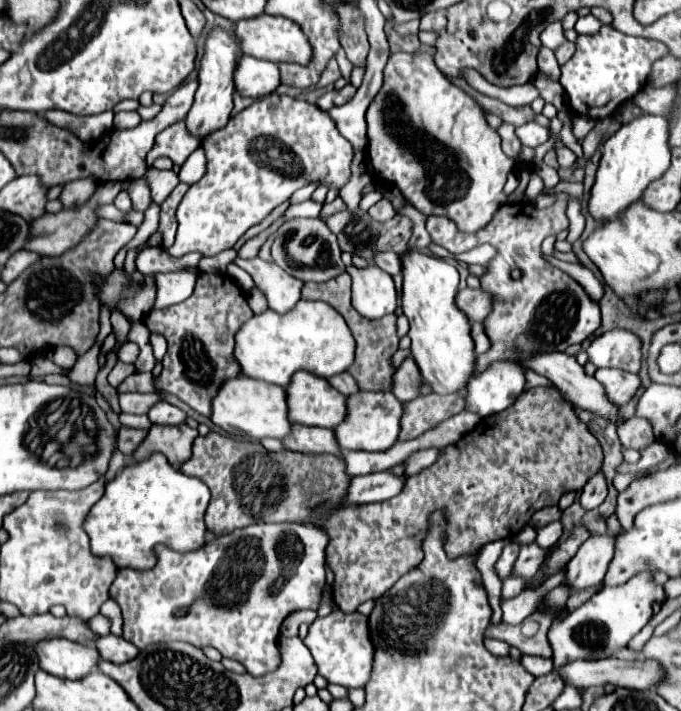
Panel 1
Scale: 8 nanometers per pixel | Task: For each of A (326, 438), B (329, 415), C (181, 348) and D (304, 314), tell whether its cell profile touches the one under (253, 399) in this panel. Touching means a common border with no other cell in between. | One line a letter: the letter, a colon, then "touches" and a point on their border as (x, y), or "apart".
A: touches (289, 433)
B: touches (288, 407)
C: touches (218, 391)
D: touches (263, 380)

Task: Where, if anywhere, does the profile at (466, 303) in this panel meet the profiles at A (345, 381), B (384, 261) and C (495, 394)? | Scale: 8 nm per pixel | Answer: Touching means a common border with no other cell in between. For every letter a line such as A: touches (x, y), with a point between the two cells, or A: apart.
A: apart
B: apart
C: apart

